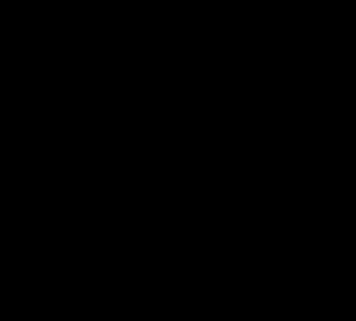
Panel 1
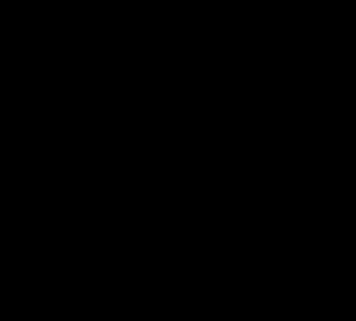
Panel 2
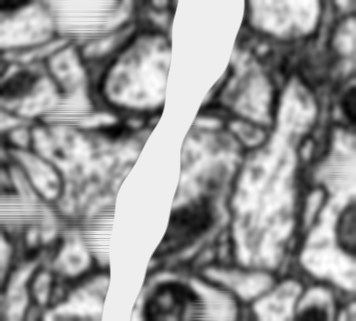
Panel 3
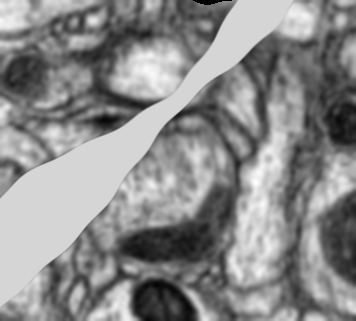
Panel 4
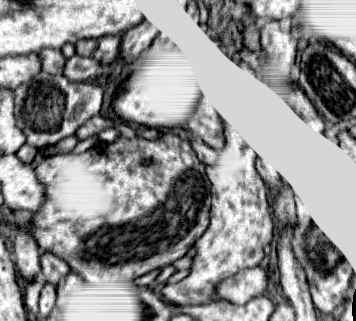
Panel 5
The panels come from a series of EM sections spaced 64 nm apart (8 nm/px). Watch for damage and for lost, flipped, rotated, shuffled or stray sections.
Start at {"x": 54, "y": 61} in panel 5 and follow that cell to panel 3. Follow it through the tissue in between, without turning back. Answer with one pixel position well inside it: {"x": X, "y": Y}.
{"x": 66, "y": 68}

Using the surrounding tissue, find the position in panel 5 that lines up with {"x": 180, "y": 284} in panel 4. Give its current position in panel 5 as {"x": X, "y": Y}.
{"x": 137, "y": 286}

